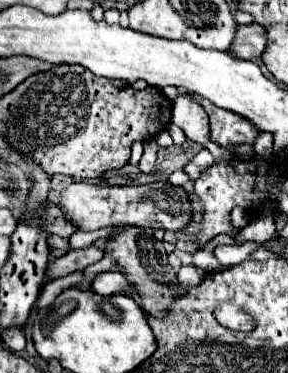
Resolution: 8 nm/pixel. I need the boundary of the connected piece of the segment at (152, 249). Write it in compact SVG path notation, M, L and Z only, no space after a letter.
M120 227L120 231L114 235L114 239L108 243L104 259L88 265L84 271L84 279L82 283L78 283L76 287L86 291L88 283L94 279L94 275L102 273L102 271L120 271L128 277L130 285L136 287L140 299L142 299L142 309L146 313L150 313L152 317L166 317L166 313L170 311L170 307L174 305L176 297L184 297L188 291L186 289L178 289L178 279L172 267L162 267L168 265L168 253L164 251L164 245L160 241L156 241L154 231L152 229L142 229L142 227Z

